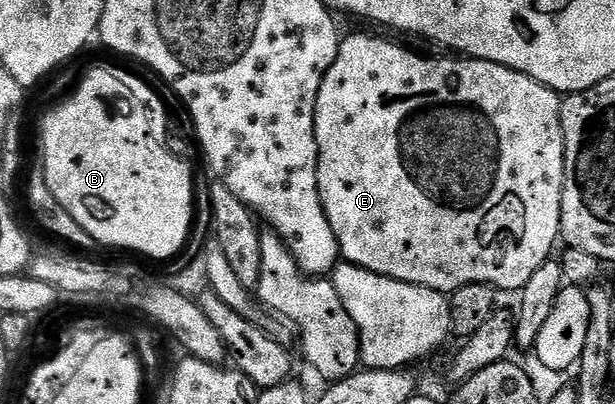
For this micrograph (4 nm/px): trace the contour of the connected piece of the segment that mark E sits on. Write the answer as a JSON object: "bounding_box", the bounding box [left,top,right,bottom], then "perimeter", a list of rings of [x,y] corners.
{"bounding_box":[315,35,565,293],"perimeter":[[[351,35],[342,40],[339,45],[339,52],[329,65],[329,73],[321,81],[321,89],[317,93],[317,109],[315,110],[315,136],[317,137],[317,149],[319,150],[319,168],[317,169],[317,185],[319,186],[319,196],[321,205],[325,209],[325,217],[329,217],[329,225],[333,225],[333,233],[339,242],[339,254],[346,262],[357,265],[366,271],[372,271],[378,275],[384,275],[397,281],[405,281],[413,285],[421,285],[425,289],[450,293],[461,289],[470,283],[487,283],[490,287],[503,291],[522,292],[524,285],[541,269],[541,265],[546,259],[552,258],[555,242],[560,242],[561,236],[559,226],[561,225],[561,197],[563,196],[563,174],[565,173],[565,141],[563,140],[563,130],[561,129],[561,102],[560,92],[549,89],[544,83],[533,81],[520,71],[509,69],[505,65],[497,65],[493,61],[484,59],[473,59],[470,57],[451,57],[455,59],[426,59],[423,55],[418,55],[415,51],[406,51],[403,47],[398,47],[395,43],[390,43],[387,39],[378,39],[375,35]]]}

